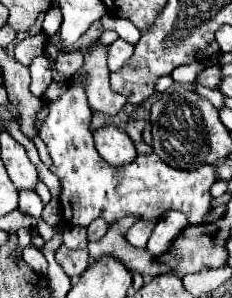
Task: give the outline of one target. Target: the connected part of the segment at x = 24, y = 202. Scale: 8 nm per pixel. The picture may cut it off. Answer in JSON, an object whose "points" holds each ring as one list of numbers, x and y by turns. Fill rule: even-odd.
{"points":[[21,191,21,193,19,193,19,209,21,209,21,211,29,213,31,205,33,205,35,201,41,201,35,191]]}

